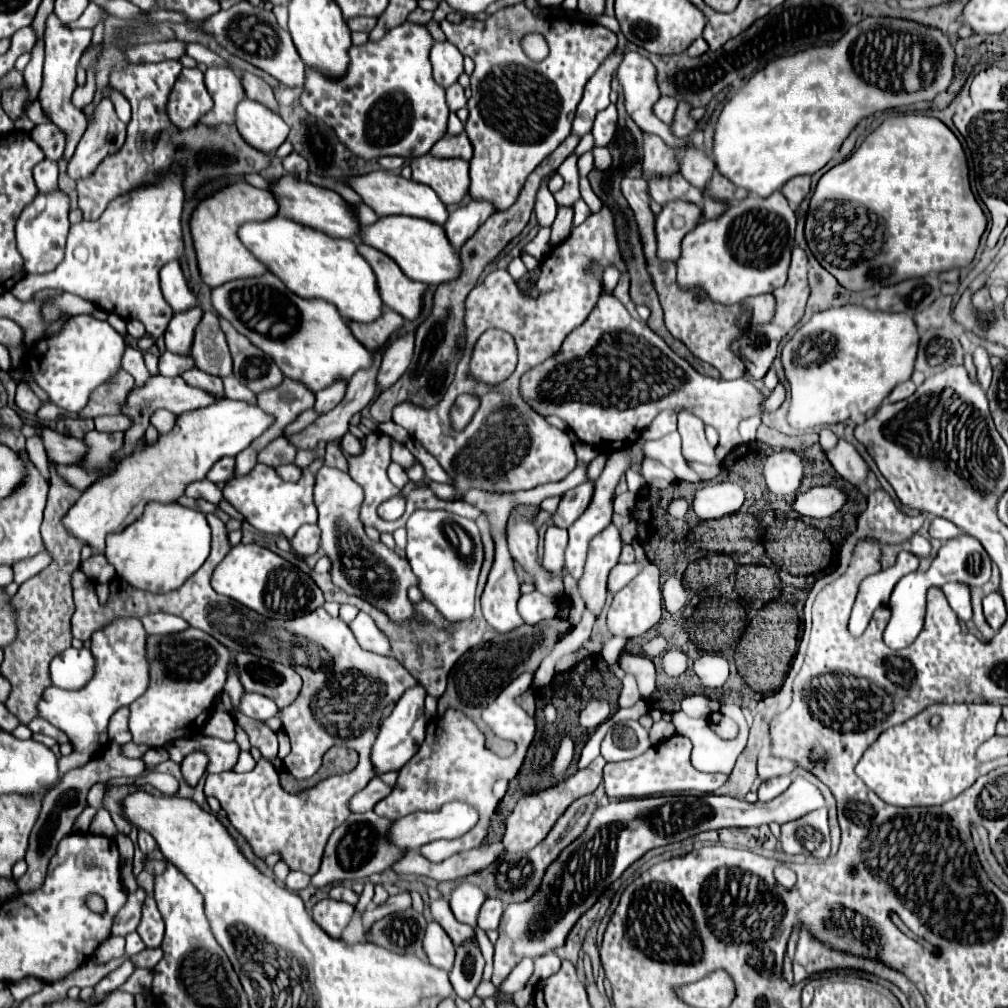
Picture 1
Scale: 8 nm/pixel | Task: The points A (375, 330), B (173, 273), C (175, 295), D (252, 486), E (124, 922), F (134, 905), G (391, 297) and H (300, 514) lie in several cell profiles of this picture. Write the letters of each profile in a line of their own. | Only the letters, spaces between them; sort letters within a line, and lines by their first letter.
A
B C
D H
E F
G

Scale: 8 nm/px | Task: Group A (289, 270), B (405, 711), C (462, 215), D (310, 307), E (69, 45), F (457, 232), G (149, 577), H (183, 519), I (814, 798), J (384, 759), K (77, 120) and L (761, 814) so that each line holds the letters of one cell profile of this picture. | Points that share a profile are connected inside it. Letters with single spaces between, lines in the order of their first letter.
A
B J
C F
D
E K
G H
I L

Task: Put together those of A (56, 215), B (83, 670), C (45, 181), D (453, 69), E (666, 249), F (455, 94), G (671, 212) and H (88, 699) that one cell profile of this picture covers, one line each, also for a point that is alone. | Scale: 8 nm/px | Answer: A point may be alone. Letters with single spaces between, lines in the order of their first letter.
A
B
C
D
E G
F
H

